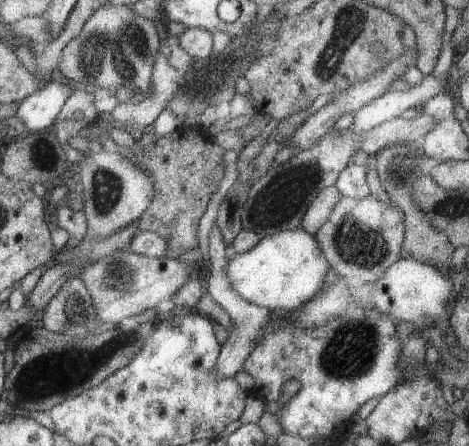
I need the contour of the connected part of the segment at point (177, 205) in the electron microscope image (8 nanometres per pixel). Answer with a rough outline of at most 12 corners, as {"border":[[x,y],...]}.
{"border":[[183,127],[118,152],[153,181],[137,229],[167,258],[199,247],[225,151]]}

